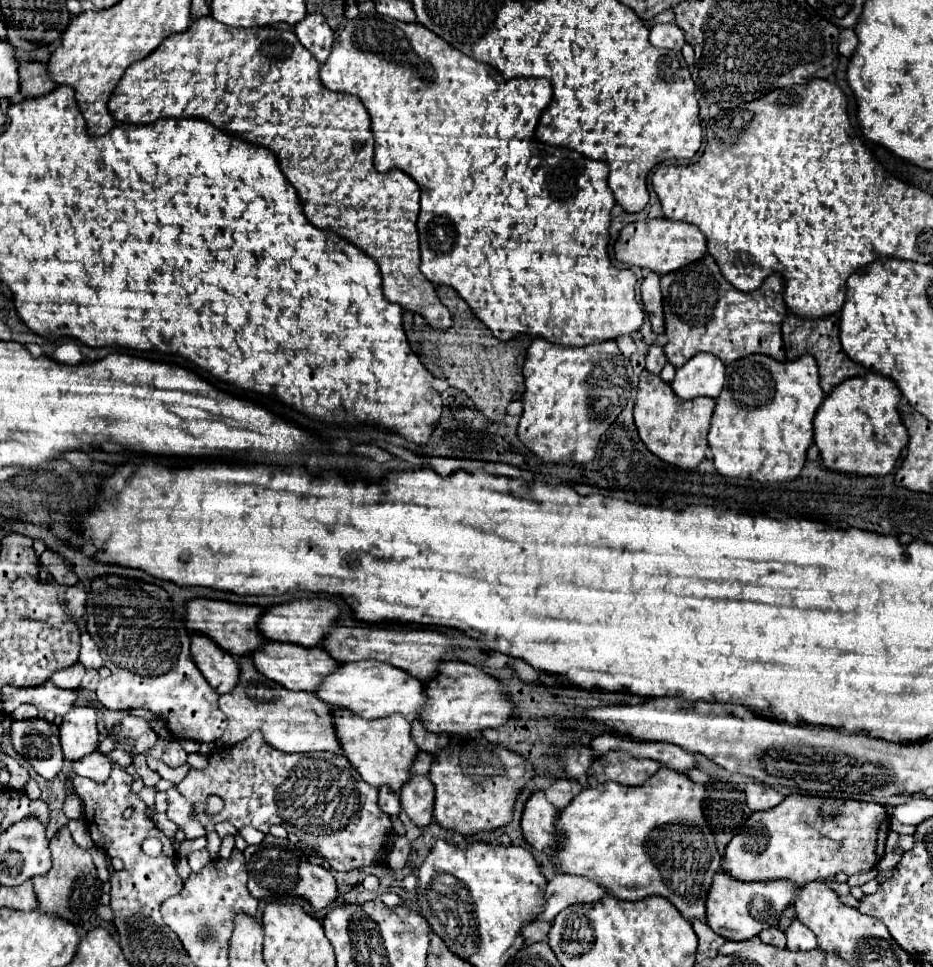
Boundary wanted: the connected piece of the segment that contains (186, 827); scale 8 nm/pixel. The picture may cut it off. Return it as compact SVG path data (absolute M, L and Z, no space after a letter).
M171 787L167 791L167 817L185 831L187 839L197 839L205 835L205 827L193 819L193 805L175 789Z

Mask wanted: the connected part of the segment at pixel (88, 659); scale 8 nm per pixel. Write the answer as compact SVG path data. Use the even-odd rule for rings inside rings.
M83 633L81 635L81 655L79 655L79 663L85 665L85 669L99 669L99 667L103 667L103 659L99 655L99 649L97 649L97 645L91 639L89 633Z

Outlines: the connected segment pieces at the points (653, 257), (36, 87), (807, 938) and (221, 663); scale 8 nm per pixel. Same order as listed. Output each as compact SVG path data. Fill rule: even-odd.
M645 219L639 223L629 223L619 233L615 245L615 259L627 265L635 265L641 269L651 269L657 275L665 275L669 271L677 271L697 259L703 259L707 253L707 241L697 227L685 221L669 221L669 219Z
M27 61L19 63L19 85L21 85L21 95L25 99L43 97L57 87L49 79L47 67L43 63L27 63Z
M793 919L793 923L789 925L785 935L787 935L789 951L811 951L817 947L815 935L803 923L799 923L799 919Z
M201 635L191 637L191 655L203 677L219 695L235 689L239 681L239 661L233 659L233 655L225 655L225 651L213 647L213 643Z

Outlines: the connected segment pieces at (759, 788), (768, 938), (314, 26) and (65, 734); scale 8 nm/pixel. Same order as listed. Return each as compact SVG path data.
M749 781L749 783L745 783L743 791L745 791L747 805L749 805L751 811L773 809L775 805L779 805L785 799L785 795L781 795L771 785L765 785L761 781Z
M771 927L771 929L765 929L759 933L761 941L767 943L767 945L773 945L777 949L783 949L785 947L785 935L777 929L777 927Z
M311 13L301 23L295 25L295 35L299 43L323 65L333 47L333 31L325 23L323 15Z
M73 707L73 711L63 717L59 733L63 755L67 761L77 761L85 755L91 755L99 747L95 711L89 711L85 707Z

